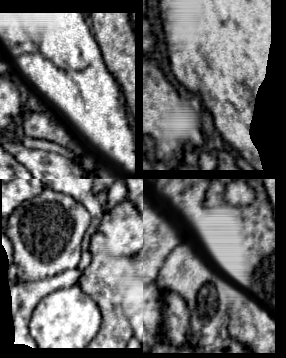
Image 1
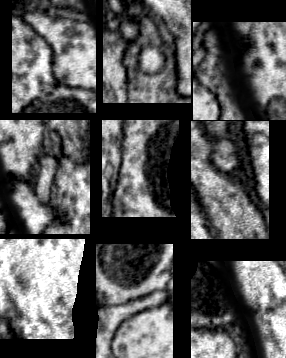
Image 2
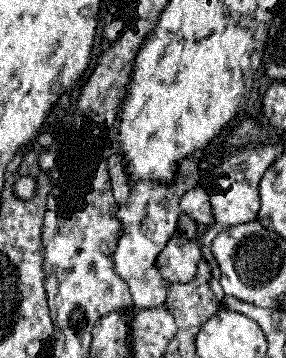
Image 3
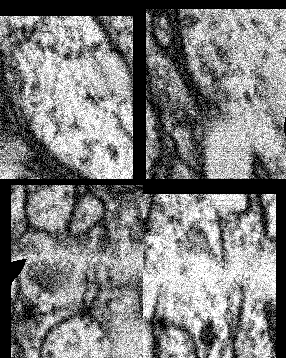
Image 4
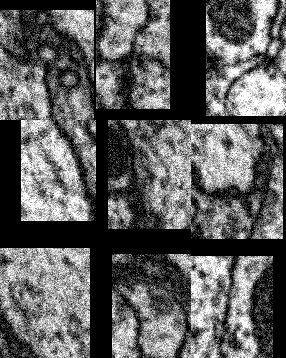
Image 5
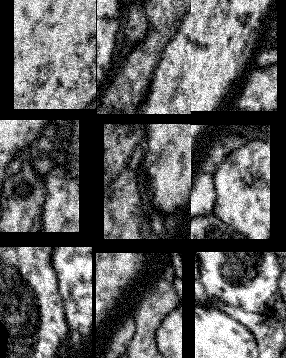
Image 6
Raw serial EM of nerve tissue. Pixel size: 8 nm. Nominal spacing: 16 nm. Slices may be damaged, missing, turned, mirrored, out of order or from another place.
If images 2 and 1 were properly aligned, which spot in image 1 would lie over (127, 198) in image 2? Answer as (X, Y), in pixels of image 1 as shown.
(245, 311)

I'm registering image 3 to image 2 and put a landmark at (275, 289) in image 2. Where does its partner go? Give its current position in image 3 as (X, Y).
(177, 19)

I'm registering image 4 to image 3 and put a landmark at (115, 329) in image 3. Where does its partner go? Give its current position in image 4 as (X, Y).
(171, 344)

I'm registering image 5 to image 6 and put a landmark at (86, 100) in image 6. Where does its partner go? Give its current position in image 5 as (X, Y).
(33, 348)

